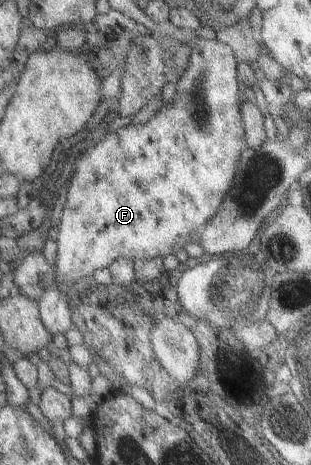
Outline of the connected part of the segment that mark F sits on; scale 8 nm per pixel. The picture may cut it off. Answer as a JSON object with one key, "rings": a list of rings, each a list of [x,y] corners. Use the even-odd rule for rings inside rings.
{"rings":[[[198,36],[191,45],[185,70],[175,81],[173,102],[163,106],[145,123],[128,124],[103,135],[73,158],[73,176],[55,228],[57,248],[52,264],[53,282],[43,286],[41,296],[36,300],[39,320],[51,336],[64,335],[72,325],[67,294],[63,292],[73,282],[109,266],[115,258],[146,261],[163,258],[166,254],[175,255],[190,243],[190,233],[195,234],[215,216],[223,196],[231,188],[239,152],[246,146],[241,136],[243,129],[239,112],[245,96],[236,80],[236,66],[229,46],[217,42],[217,39]]]}

